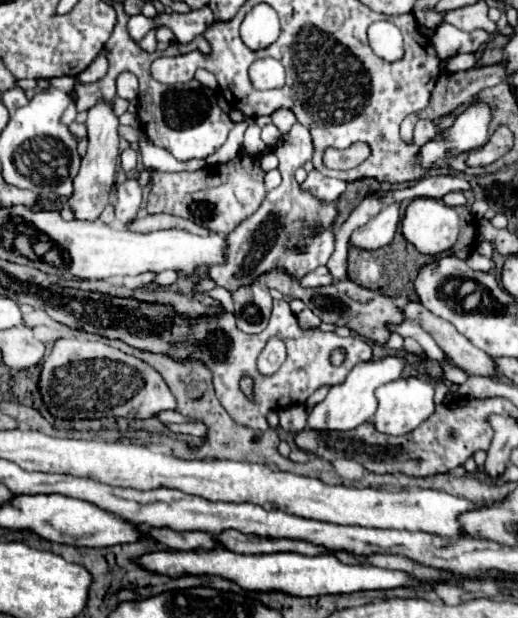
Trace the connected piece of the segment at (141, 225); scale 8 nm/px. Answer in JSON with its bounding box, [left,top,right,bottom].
[127,215,209,235]

